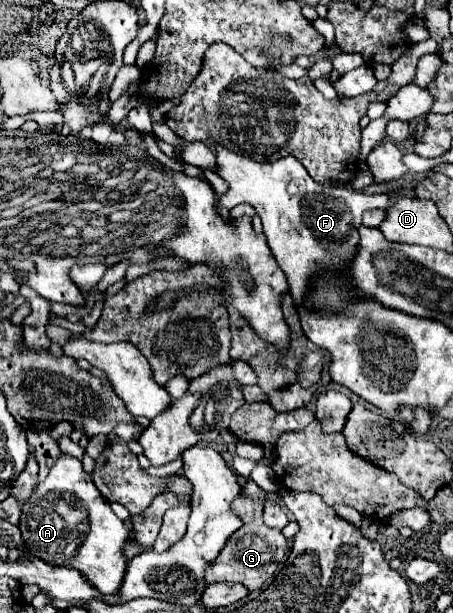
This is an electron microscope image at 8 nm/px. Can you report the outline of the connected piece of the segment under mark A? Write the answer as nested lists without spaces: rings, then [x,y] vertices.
[[[61,455],[57,459],[49,477],[37,483],[33,495],[23,503],[19,529],[27,549],[39,555],[39,559],[53,567],[75,567],[101,595],[119,593],[123,571],[127,571],[123,549],[133,539],[133,529],[111,511],[109,501],[103,499],[91,477],[83,471],[79,459],[71,455]]]

